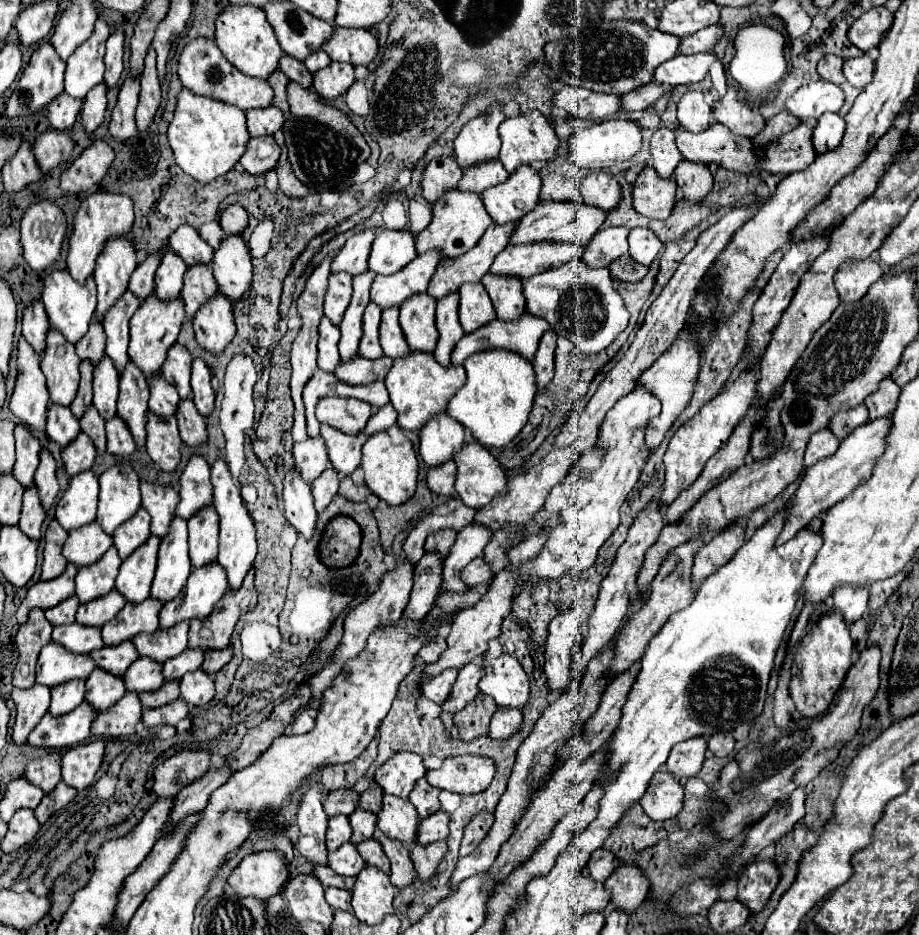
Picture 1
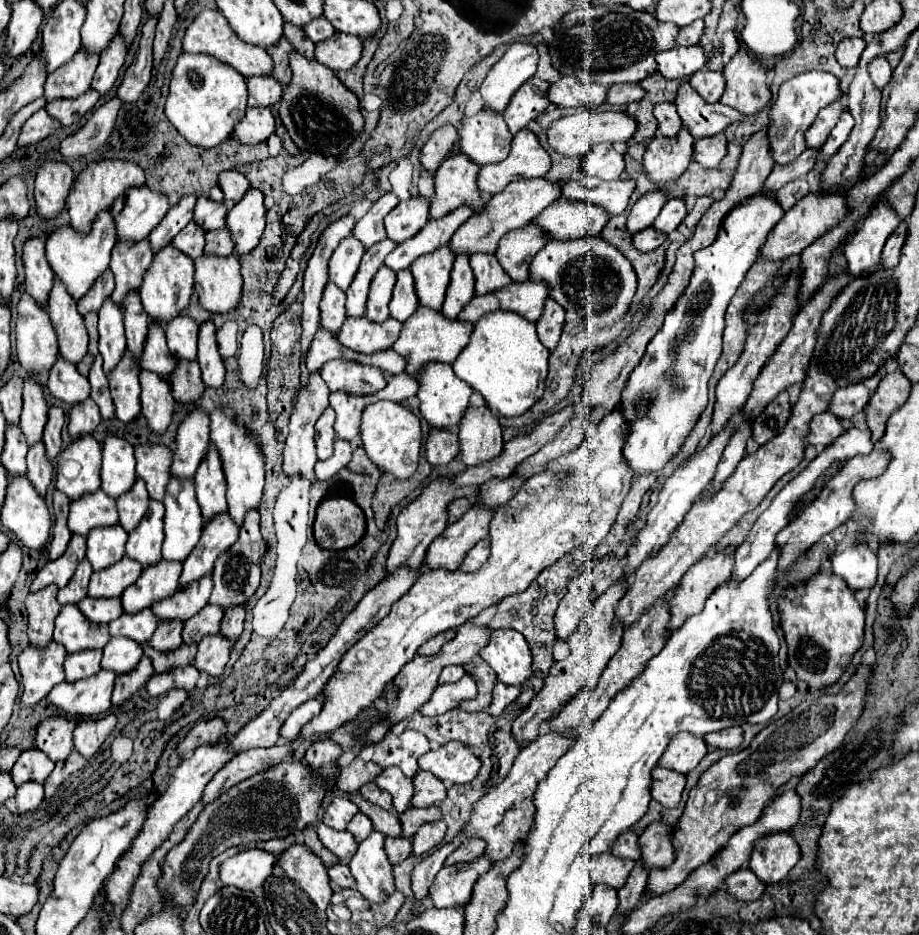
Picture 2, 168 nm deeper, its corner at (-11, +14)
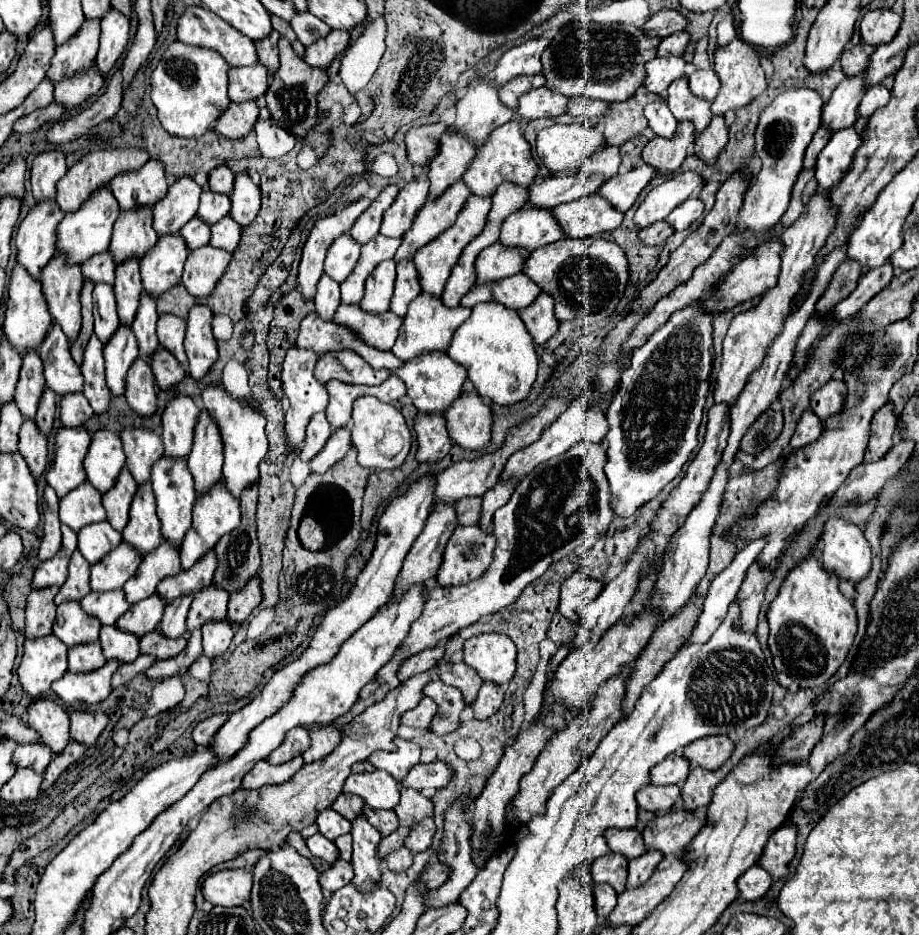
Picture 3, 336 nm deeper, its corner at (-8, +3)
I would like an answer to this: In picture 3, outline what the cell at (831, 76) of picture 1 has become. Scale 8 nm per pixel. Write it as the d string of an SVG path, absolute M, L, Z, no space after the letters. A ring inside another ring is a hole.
M858 43L850 49L846 49L840 57L840 65L842 65L844 75L850 79L858 77L864 71L864 61L868 61L870 55L872 55L872 47L864 45L864 43Z

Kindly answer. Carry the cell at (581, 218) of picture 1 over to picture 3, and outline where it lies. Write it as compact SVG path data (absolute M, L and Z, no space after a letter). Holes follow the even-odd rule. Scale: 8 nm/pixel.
M642 165L640 169L634 169L626 175L618 175L604 181L604 185L596 193L604 197L616 211L626 213L652 177L654 177L654 169L650 165Z

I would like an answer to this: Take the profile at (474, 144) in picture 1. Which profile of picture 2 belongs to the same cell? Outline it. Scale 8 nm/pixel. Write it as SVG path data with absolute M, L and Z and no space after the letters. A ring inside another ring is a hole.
M529 42L509 44L503 58L489 70L479 88L485 106L495 112L503 112L511 96L519 90L519 86L537 72L537 62L539 52L533 44Z

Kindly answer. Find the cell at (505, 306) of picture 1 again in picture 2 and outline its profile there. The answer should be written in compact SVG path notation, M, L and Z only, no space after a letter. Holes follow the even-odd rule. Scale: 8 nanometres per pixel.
M529 222L527 226L513 230L511 234L505 234L499 240L497 258L503 270L515 280L525 282L529 278L529 264L533 256L549 242L547 234L535 226L535 222Z

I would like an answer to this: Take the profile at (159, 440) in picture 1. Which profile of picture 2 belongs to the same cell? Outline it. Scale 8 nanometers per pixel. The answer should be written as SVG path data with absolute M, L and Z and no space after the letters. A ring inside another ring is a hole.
M143 370L139 378L141 378L141 412L147 418L151 430L165 432L175 408L171 386L167 380L159 378L151 370Z

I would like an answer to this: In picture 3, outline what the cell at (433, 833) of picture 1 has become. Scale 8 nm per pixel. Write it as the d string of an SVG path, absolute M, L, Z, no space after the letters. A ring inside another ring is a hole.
M398 827L398 829L396 829L394 833L390 833L388 837L382 837L382 841L380 841L380 845L378 845L380 857L386 857L388 853L404 847L404 839L408 837L410 829L412 829L412 827Z

